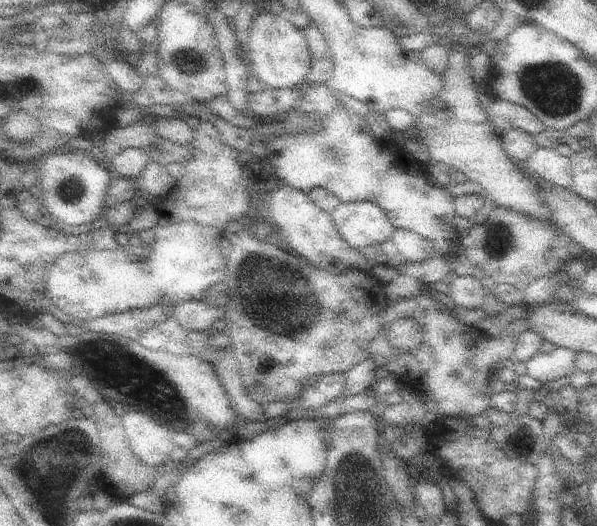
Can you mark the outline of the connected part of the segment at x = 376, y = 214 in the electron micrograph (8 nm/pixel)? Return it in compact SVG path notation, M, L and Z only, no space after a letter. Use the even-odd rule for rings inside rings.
M340 201L331 214L340 236L362 251L393 238L394 225L384 209L372 201Z

